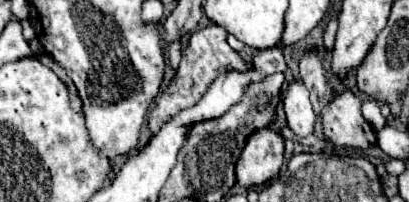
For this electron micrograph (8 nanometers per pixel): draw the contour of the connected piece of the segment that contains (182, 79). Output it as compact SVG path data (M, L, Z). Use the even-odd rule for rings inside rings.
M211 25L205 29L199 29L191 35L189 45L183 49L183 57L181 57L181 65L177 69L175 79L169 83L169 87L165 91L161 91L161 95L157 97L157 107L151 111L149 115L149 129L153 133L159 131L159 127L169 121L175 113L179 113L185 107L191 107L193 103L197 103L201 99L201 95L209 89L209 85L213 83L213 79L219 73L225 73L229 69L237 69L237 71L245 71L249 67L249 63L245 59L239 57L239 53L235 53L229 43L227 43L227 31L219 25Z

